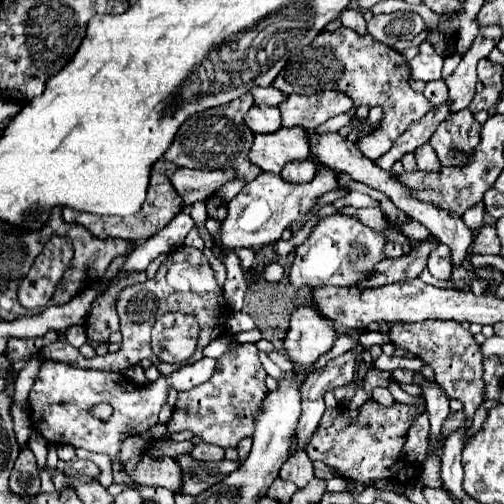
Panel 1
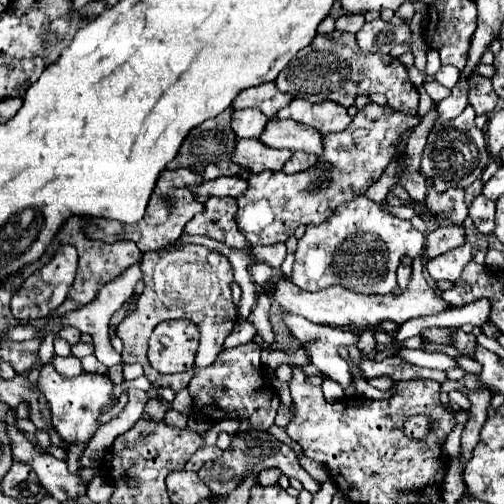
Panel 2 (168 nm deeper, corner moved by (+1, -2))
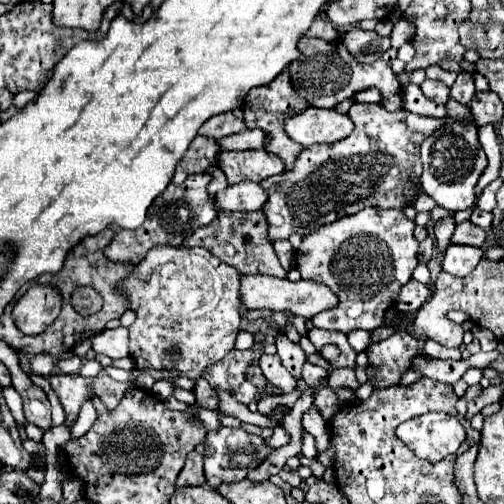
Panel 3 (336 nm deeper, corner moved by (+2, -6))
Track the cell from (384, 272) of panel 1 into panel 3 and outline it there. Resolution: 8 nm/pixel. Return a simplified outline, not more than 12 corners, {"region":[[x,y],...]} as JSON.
{"region":[[460,222],[452,244],[482,246],[486,232],[472,222]]}

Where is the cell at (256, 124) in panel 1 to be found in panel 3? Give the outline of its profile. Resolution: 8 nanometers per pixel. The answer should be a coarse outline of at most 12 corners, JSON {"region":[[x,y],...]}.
{"region":[[232,112],[210,118],[200,134],[224,138],[246,128]]}

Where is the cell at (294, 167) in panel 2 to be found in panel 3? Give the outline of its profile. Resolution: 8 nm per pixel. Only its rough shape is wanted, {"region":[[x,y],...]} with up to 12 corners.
{"region":[[288,72],[244,100],[248,128],[266,130],[266,150],[294,168],[304,146],[284,142],[284,118],[308,108]]}

